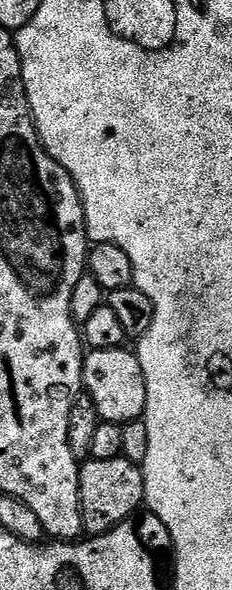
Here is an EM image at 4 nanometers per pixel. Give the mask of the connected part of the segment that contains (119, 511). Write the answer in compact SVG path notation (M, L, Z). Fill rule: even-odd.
M123 455L99 460L87 459L78 469L78 481L82 527L90 536L104 534L131 519L143 507L146 499L141 467Z

